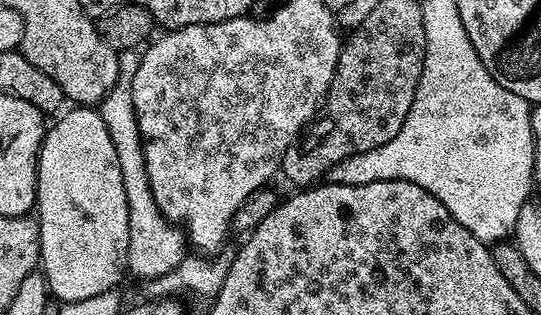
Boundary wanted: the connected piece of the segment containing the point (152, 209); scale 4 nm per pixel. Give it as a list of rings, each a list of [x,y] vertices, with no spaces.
[[[123,49],[119,52],[118,81],[100,103],[100,112],[104,119],[104,127],[108,127],[108,135],[112,135],[112,143],[116,145],[116,159],[120,159],[120,175],[124,175],[124,195],[128,195],[126,268],[131,278],[134,276],[142,281],[157,282],[180,263],[187,252],[188,241],[183,230],[173,221],[168,221],[160,211],[160,207],[156,207],[156,199],[152,199],[148,171],[144,163],[142,136],[136,123],[136,111],[132,103],[132,87],[130,86],[136,75],[139,56],[138,49]]]

